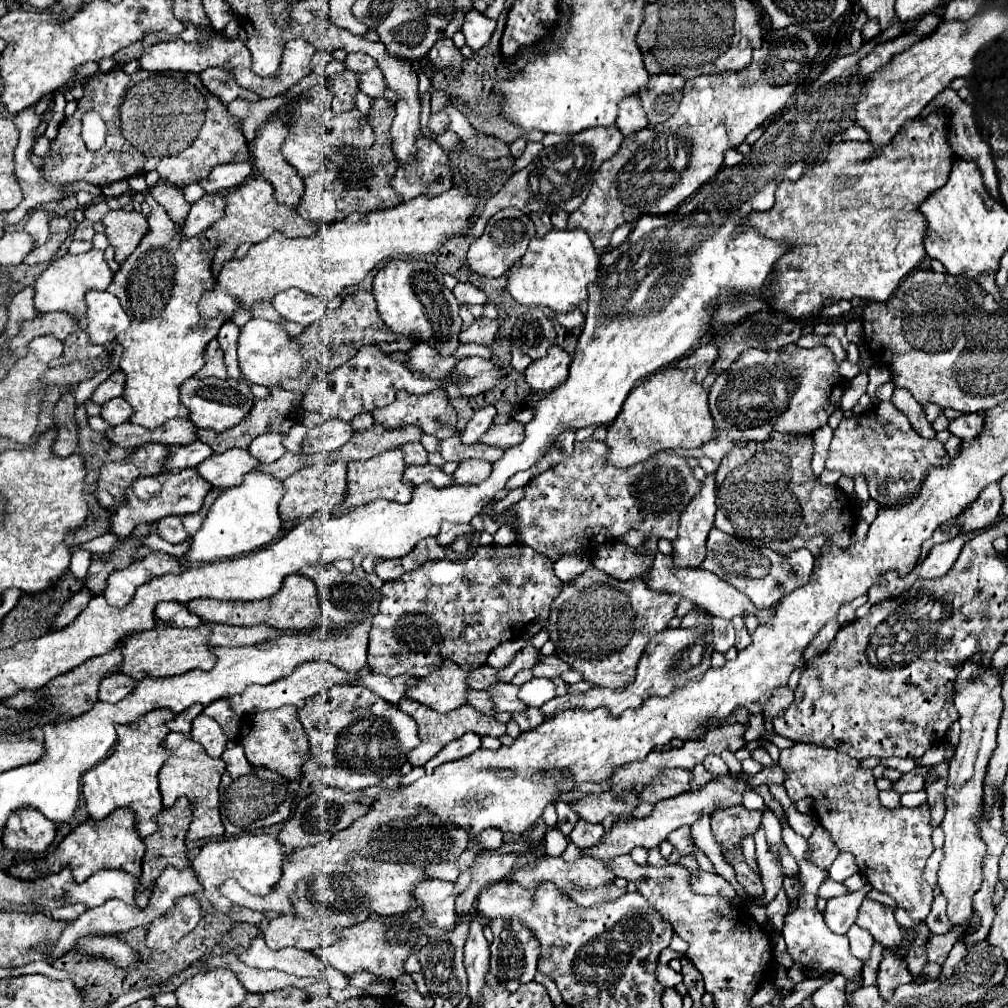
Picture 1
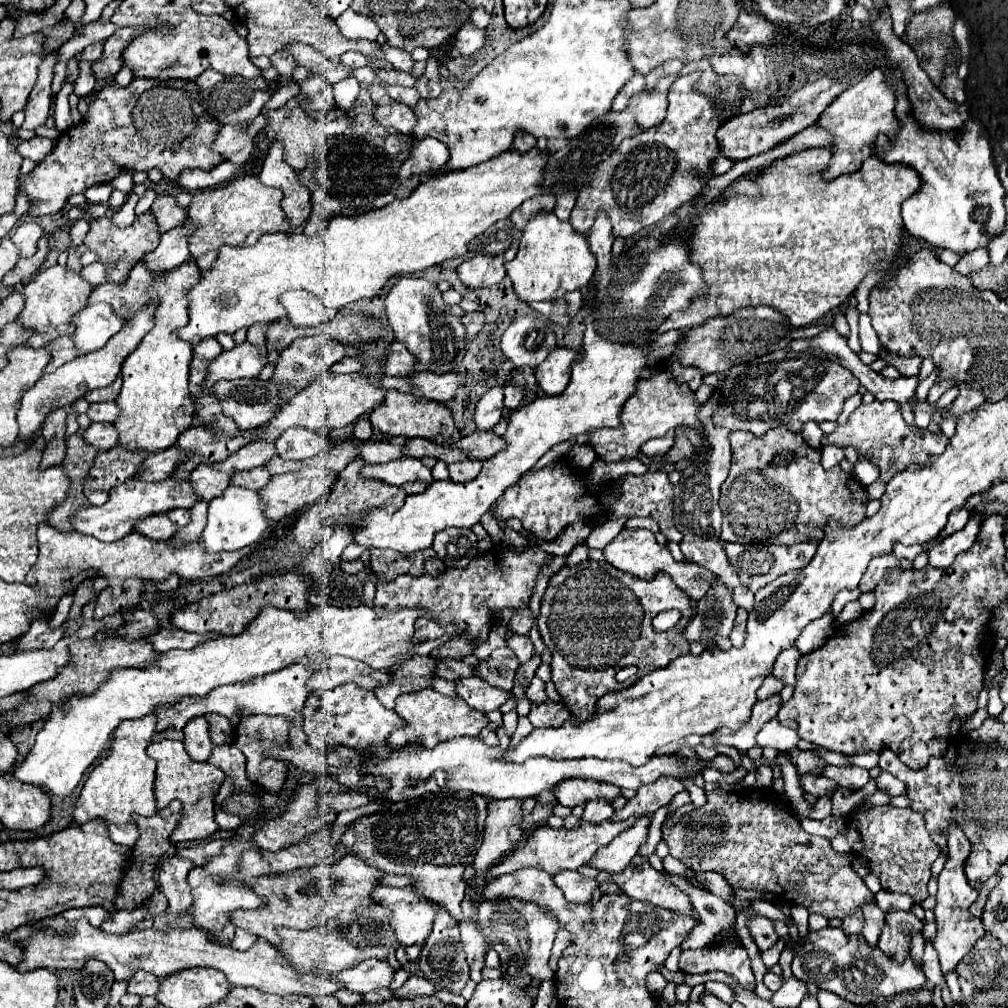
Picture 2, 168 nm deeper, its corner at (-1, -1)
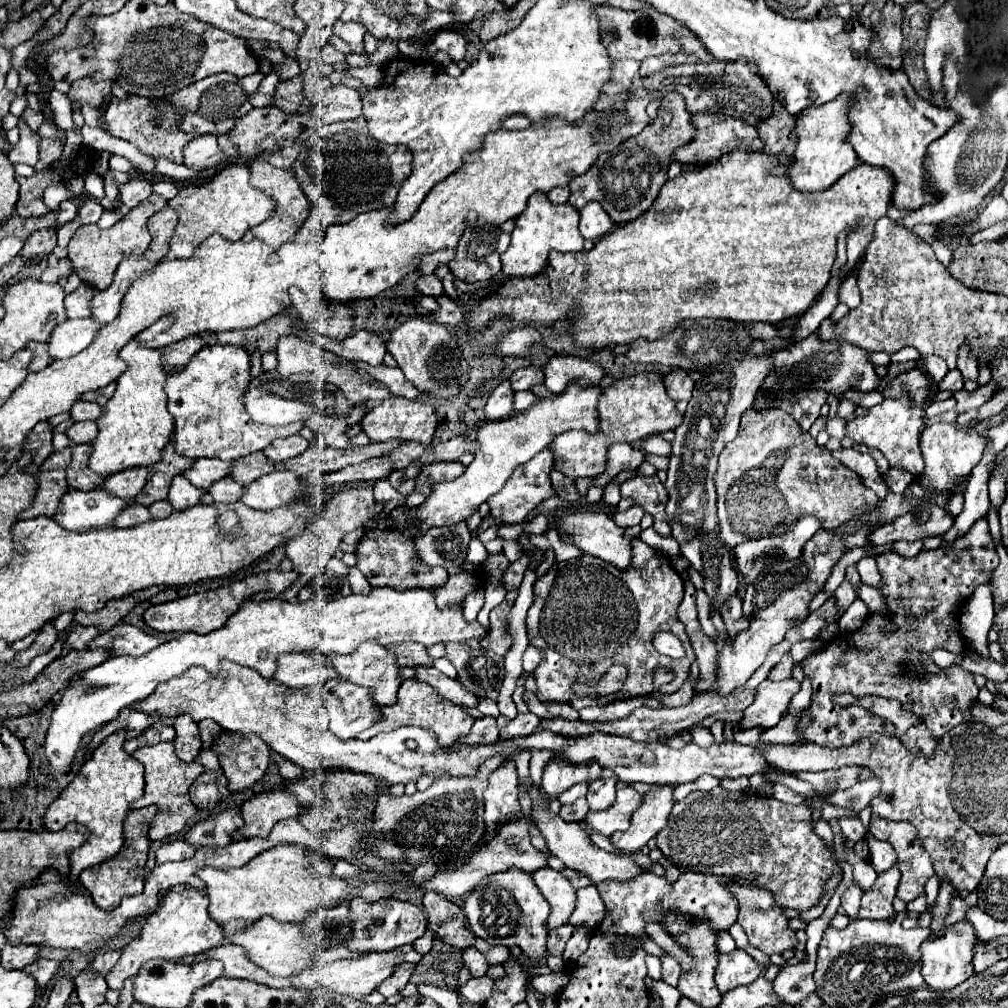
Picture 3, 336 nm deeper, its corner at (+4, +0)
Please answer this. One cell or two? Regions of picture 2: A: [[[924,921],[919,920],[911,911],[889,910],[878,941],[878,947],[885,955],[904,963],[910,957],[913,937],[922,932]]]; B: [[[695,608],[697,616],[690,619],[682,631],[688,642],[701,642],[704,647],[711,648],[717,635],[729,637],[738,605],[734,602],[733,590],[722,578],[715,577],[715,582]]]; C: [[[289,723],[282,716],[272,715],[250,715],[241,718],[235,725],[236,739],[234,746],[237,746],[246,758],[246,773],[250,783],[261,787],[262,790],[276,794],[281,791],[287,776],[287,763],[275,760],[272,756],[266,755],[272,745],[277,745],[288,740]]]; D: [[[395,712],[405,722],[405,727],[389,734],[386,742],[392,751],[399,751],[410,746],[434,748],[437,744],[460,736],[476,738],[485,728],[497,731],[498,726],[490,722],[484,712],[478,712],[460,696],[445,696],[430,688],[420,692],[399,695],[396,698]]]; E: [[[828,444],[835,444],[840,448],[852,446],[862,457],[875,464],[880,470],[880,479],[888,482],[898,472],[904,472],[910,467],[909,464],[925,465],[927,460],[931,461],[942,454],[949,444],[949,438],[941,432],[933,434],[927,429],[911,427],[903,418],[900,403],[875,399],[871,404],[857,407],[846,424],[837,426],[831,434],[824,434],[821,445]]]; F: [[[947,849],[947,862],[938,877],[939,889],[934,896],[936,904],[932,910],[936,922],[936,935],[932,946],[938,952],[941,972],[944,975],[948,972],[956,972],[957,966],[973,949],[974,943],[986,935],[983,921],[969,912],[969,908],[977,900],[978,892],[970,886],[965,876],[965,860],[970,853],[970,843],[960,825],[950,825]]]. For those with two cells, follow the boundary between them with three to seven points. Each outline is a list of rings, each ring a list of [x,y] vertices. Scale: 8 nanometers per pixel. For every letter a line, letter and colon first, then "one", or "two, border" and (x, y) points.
A: one
B: one
C: one
D: one
E: one
F: one

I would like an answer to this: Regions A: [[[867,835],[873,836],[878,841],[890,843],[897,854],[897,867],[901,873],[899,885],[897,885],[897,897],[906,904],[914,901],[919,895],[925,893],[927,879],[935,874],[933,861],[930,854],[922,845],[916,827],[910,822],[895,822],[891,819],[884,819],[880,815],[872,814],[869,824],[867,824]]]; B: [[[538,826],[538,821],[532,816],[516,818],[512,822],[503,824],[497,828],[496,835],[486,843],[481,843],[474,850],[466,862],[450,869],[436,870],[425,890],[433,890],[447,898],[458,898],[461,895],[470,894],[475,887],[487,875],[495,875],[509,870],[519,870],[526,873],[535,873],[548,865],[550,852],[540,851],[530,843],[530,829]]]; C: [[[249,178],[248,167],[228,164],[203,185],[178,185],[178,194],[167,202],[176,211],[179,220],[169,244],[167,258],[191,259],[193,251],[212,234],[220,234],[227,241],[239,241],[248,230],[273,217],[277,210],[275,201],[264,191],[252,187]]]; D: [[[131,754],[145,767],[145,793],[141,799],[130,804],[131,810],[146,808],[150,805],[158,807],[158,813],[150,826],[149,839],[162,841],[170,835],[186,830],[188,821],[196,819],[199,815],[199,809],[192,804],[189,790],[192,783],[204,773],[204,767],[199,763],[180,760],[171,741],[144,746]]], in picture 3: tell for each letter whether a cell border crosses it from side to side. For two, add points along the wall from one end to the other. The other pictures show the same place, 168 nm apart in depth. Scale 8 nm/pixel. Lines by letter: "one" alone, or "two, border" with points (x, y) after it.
A: one
B: one
C: one
D: one

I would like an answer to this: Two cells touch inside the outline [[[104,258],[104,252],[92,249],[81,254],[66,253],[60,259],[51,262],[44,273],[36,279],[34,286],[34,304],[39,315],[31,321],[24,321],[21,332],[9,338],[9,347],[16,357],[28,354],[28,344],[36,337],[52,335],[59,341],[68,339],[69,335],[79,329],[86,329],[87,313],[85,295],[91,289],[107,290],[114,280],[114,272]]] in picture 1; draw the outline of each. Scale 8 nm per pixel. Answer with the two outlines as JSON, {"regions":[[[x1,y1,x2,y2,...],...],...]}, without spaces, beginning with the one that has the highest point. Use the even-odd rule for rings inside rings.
{"regions":[[[92,249,81,254,66,253,60,259,51,262,44,273,36,279,34,286,34,304,39,314,68,312,78,319,86,319,85,295,91,289,107,290,114,280,114,272,104,258,104,252]],[[68,312,39,314,31,321,22,323,18,336,9,338,9,347,16,357,22,358,28,354,28,344,34,338,52,335,59,341,63,341,79,329,86,329,86,319,78,319]]]}

